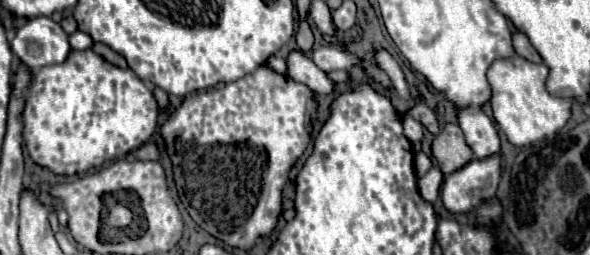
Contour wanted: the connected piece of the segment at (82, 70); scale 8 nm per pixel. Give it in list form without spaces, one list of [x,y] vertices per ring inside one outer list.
[[[72,50],[62,64],[42,66],[24,108],[24,142],[30,158],[58,176],[82,174],[128,154],[150,140],[158,126],[152,90],[132,68],[118,68],[92,50]]]

